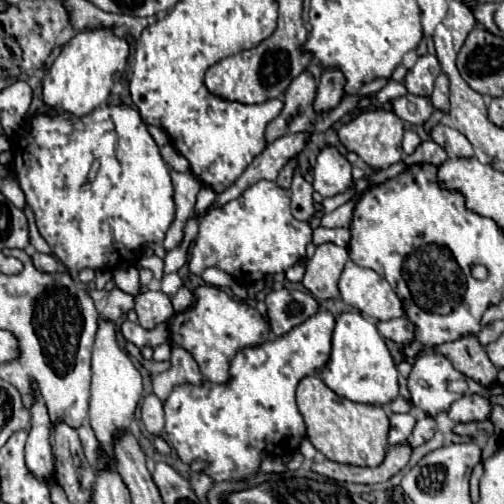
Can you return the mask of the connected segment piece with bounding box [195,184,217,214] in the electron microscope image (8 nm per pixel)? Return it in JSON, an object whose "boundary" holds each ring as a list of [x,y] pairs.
{"boundary":[[[207,184],[201,188],[201,192],[197,194],[197,204],[195,204],[195,214],[203,214],[205,212],[205,208],[215,200],[215,190],[213,188],[209,188]]]}

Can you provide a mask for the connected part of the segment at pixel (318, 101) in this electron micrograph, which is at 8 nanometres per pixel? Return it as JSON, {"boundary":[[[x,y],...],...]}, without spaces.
{"boundary":[[[325,70],[321,74],[319,86],[317,86],[317,96],[313,100],[313,112],[327,114],[327,112],[335,110],[345,94],[343,84],[345,84],[345,78],[339,70]]]}

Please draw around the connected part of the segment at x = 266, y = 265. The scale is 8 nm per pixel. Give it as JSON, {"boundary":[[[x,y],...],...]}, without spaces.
{"boundary":[[[261,180],[247,188],[237,200],[227,202],[227,206],[207,212],[199,222],[199,234],[191,248],[189,270],[199,276],[205,268],[215,266],[243,284],[259,282],[273,272],[285,272],[305,256],[305,248],[313,240],[311,224],[295,220],[289,204],[289,190],[275,182]]]}

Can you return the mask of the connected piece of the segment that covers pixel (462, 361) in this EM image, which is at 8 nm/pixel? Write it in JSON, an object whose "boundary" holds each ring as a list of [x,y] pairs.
{"boundary":[[[461,336],[453,342],[445,342],[433,346],[435,352],[447,356],[451,364],[463,372],[465,376],[473,378],[479,384],[489,384],[497,378],[497,368],[493,368],[485,348],[479,344],[477,336]]]}

